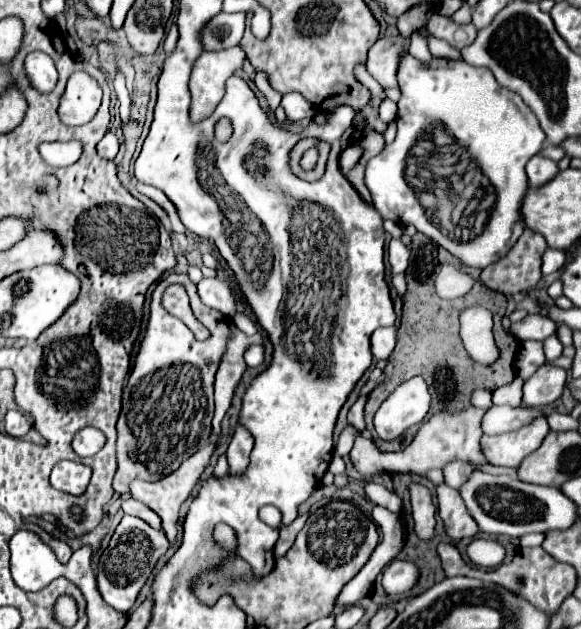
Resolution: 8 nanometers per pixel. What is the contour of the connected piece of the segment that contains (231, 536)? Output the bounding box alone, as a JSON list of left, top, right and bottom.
[215,524,237,552]

